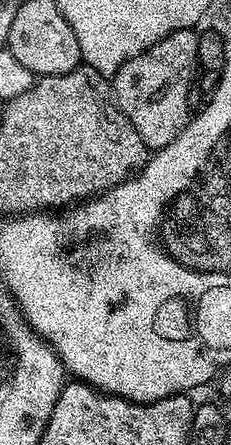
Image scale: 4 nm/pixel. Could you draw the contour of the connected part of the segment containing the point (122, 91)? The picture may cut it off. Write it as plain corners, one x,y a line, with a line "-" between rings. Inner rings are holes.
185,28
176,30
156,46
136,54
128,62
119,66
112,76
112,95
119,112
123,112
136,126
136,134
140,134
147,149
157,150
168,146
186,128
192,119
190,112
190,83
194,80
194,72
199,71
196,46
197,31

